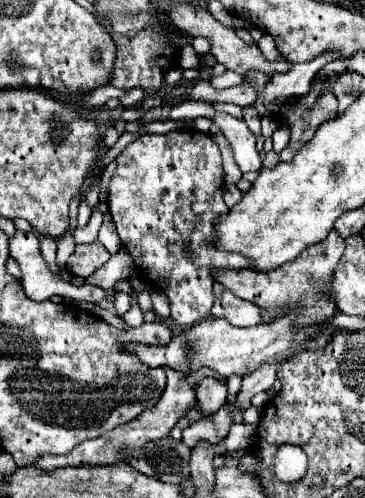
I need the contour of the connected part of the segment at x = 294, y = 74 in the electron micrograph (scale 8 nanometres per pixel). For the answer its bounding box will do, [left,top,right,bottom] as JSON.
[255,48,341,116]

